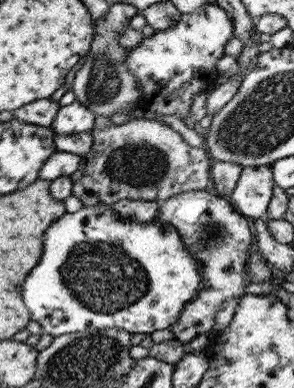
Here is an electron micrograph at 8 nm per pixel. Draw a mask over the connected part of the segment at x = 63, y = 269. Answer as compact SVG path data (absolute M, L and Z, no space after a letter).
M112 205L84 206L77 213L65 213L45 231L45 251L39 265L23 285L23 301L44 333L54 337L92 328L124 329L129 333L153 333L177 323L183 308L201 289L201 270L197 259L181 242L181 234L155 219L151 222L125 222Z

